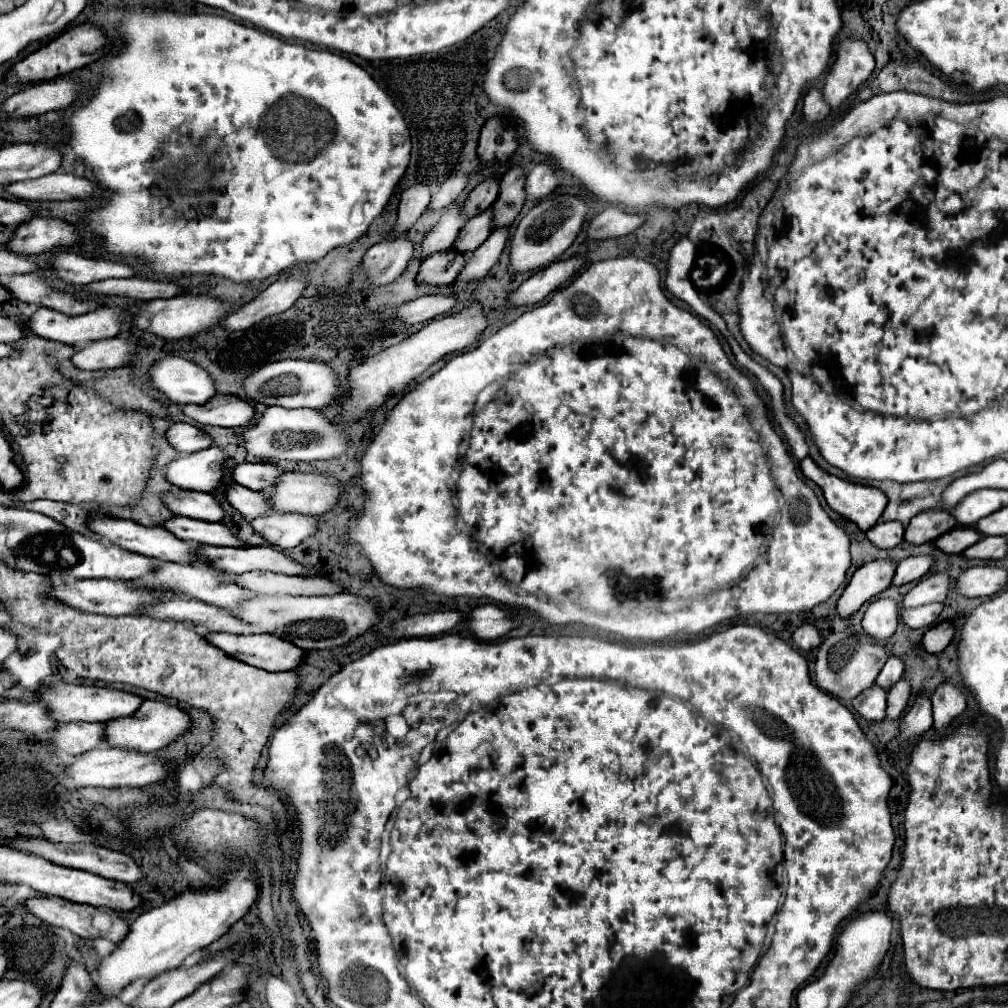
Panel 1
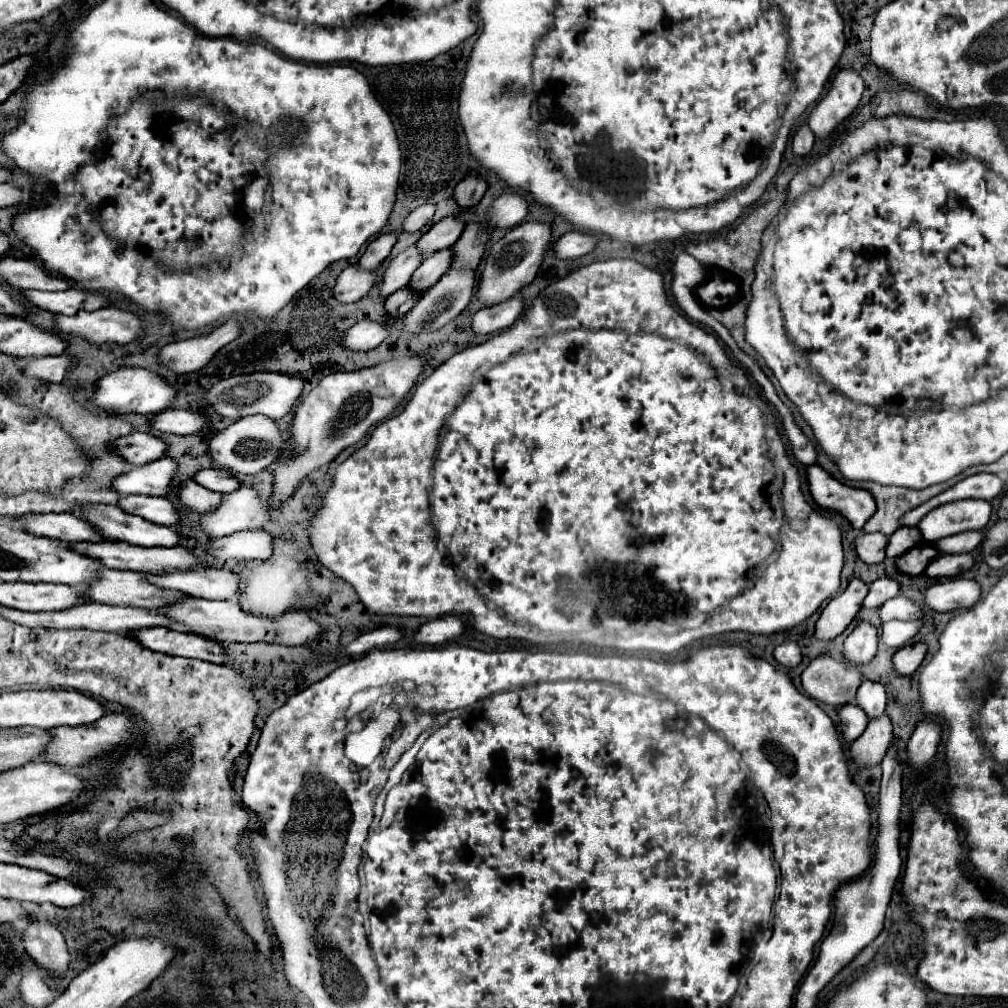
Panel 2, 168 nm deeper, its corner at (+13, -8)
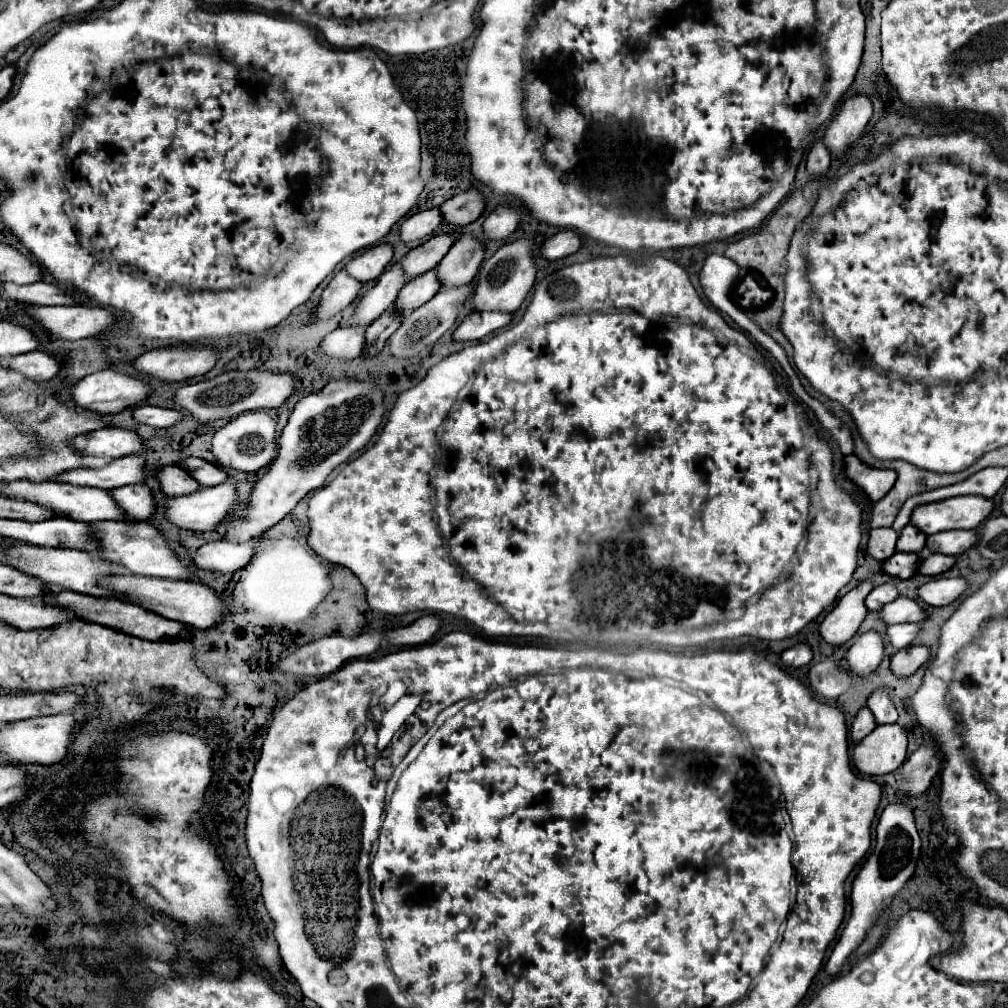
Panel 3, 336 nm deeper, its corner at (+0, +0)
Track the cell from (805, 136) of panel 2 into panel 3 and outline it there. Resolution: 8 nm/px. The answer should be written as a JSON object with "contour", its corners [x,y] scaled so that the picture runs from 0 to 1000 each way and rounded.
{"contour":[[[812,138],[812,140],[806,144],[804,152],[802,152],[800,166],[802,166],[804,172],[810,172],[810,174],[812,174],[812,172],[819,172],[819,170],[821,170],[821,164],[823,164],[823,150],[819,148],[817,140]]]}

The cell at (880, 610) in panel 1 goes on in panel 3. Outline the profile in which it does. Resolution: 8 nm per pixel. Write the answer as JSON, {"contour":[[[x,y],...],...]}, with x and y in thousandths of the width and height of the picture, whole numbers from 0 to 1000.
{"contour":[[[871,626],[855,628],[841,644],[841,660],[851,670],[861,670],[869,666],[875,652],[877,652],[877,634]]]}

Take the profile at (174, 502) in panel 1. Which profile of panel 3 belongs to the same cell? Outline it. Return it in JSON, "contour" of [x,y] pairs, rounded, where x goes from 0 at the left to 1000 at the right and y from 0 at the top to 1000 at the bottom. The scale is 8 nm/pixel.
{"contour":[[[125,481],[121,485],[113,485],[111,493],[127,511],[131,511],[131,515],[147,517],[155,509],[155,495],[145,481]]]}

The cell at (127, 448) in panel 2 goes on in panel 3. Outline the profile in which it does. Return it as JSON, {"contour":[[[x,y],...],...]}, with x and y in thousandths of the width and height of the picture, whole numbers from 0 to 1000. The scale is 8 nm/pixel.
{"contour":[[[105,424],[85,432],[77,432],[71,441],[83,451],[107,451],[113,455],[141,449],[145,445],[143,438],[135,432],[135,428],[119,424]]]}

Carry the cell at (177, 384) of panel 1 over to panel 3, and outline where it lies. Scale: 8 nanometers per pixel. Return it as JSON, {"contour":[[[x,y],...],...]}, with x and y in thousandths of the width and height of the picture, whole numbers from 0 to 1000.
{"contour":[[[103,366],[83,374],[73,386],[71,394],[75,402],[105,412],[105,410],[119,410],[127,404],[139,402],[151,390],[149,382],[143,380],[139,374]]]}

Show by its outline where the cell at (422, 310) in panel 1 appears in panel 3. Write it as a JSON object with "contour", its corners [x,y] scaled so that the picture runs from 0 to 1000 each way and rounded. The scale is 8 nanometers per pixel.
{"contour":[[[357,324],[333,326],[325,330],[325,334],[321,334],[321,350],[329,354],[337,354],[337,356],[357,354],[361,352],[361,346],[365,342],[361,330],[363,326],[357,326]]]}

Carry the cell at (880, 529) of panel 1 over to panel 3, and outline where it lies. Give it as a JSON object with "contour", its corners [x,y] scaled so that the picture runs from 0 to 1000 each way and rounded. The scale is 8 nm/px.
{"contour":[[[865,525],[863,537],[861,537],[861,551],[865,551],[871,557],[879,557],[889,549],[889,535],[891,529],[883,525]]]}

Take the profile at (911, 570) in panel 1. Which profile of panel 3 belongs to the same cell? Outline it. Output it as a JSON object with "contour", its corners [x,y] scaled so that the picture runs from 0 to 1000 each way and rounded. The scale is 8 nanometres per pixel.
{"contour":[[[877,578],[865,584],[865,588],[859,592],[859,602],[861,606],[871,606],[875,604],[875,600],[887,596],[891,592],[891,584],[885,578]]]}

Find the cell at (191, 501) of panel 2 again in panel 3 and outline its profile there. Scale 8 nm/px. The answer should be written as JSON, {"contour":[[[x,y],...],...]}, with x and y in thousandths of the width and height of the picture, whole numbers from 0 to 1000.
{"contour":[[[173,461],[161,463],[159,469],[157,469],[157,475],[159,475],[161,487],[167,493],[188,491],[188,489],[194,489],[198,485],[198,481],[194,479],[194,475],[190,475],[190,471],[187,467],[183,467],[179,463],[173,463]]]}

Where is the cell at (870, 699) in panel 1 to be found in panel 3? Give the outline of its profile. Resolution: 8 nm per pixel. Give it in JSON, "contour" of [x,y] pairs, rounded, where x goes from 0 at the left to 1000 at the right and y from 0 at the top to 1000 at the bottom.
{"contour":[[[855,701],[855,703],[851,705],[847,717],[845,717],[845,723],[843,723],[845,733],[847,733],[847,735],[853,735],[853,733],[857,733],[861,727],[865,727],[867,723],[869,723],[869,715],[867,715],[867,711],[865,711],[865,705],[863,705],[861,701]]]}

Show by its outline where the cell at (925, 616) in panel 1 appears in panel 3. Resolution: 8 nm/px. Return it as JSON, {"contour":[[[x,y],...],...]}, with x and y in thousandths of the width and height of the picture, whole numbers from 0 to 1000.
{"contour":[[[893,618],[893,620],[883,620],[881,622],[881,636],[885,642],[889,644],[897,644],[901,642],[907,632],[911,630],[913,620],[911,618]]]}

